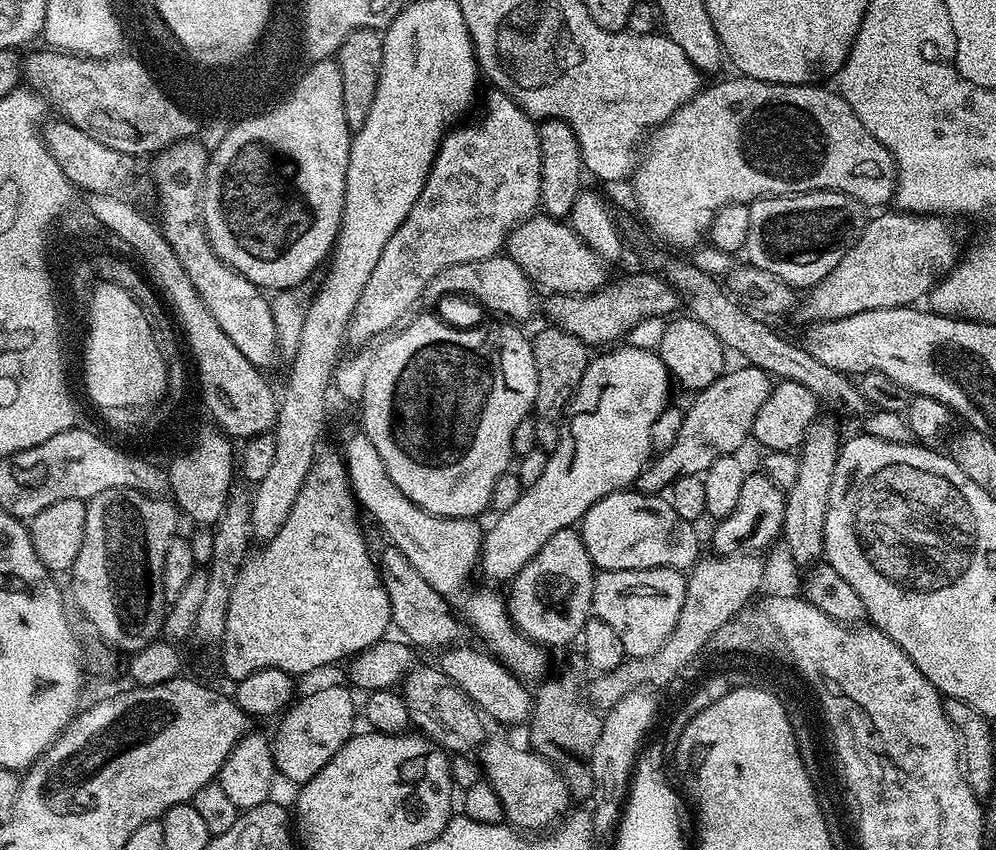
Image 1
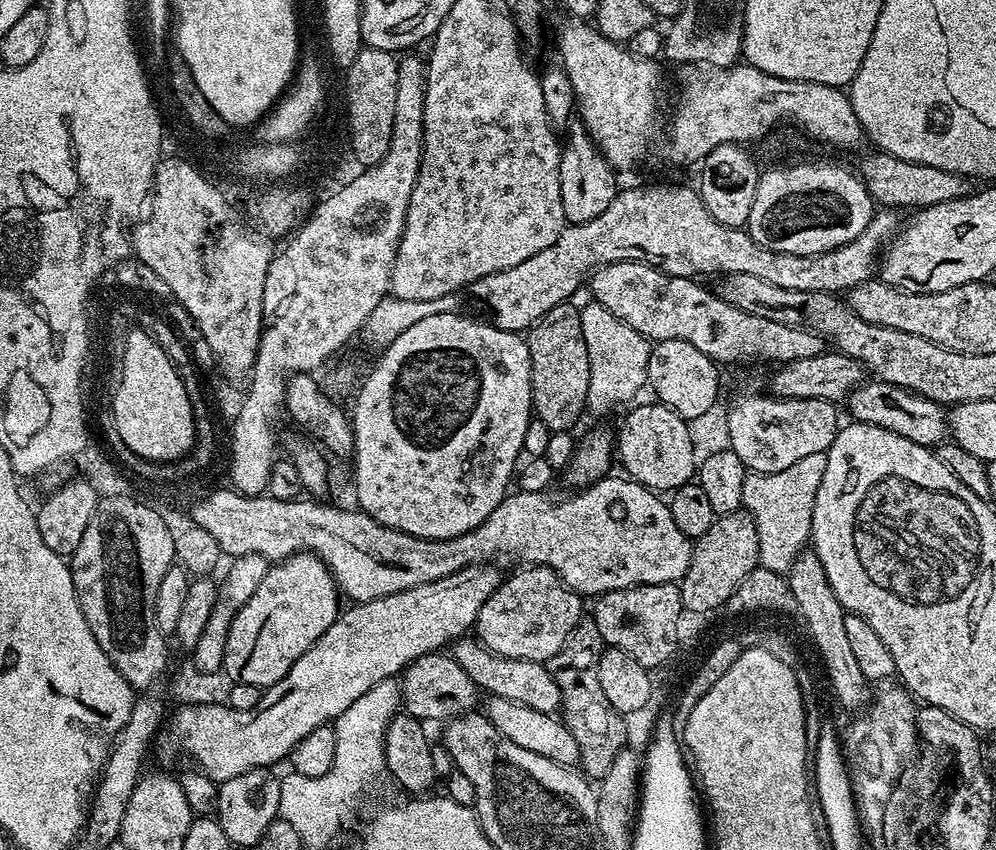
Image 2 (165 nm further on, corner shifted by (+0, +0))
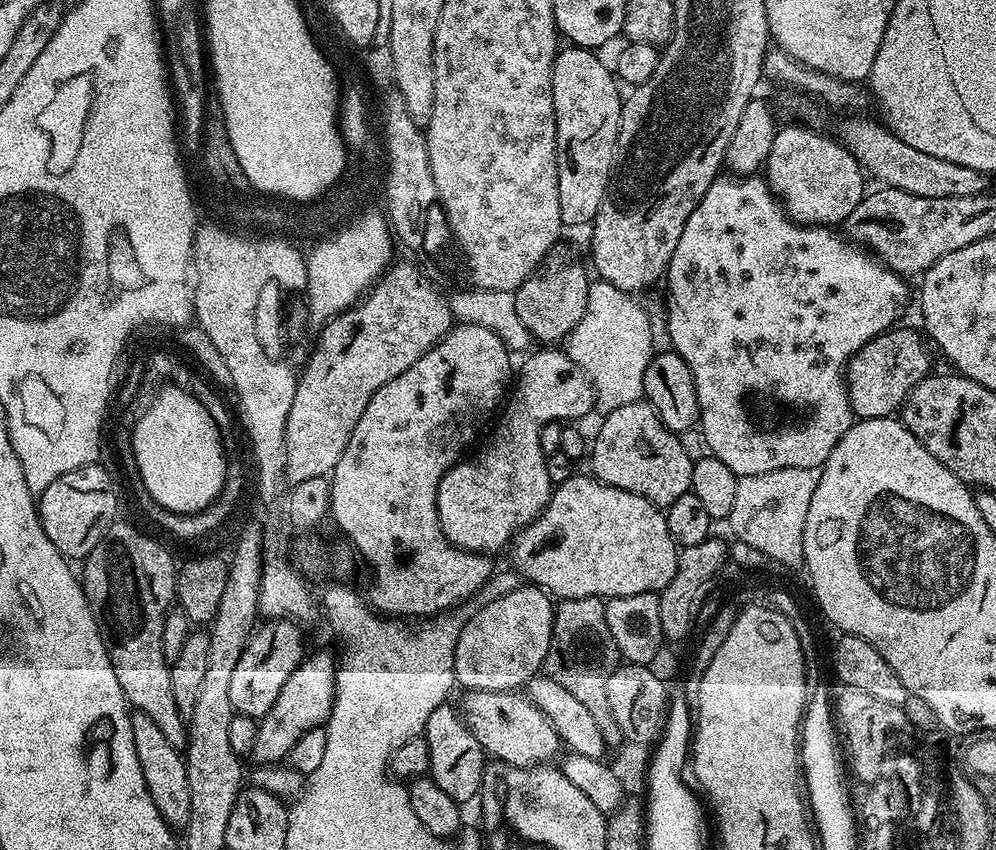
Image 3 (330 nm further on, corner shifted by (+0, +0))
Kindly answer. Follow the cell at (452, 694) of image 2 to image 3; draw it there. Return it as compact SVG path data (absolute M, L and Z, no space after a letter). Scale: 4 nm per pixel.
M478 690L465 691L458 703L458 711L464 718L464 725L478 738L485 753L493 761L502 764L514 764L519 768L535 768L547 765L556 755L562 752L562 741L559 734L550 726L550 718L528 700L527 695L519 691L491 692Z

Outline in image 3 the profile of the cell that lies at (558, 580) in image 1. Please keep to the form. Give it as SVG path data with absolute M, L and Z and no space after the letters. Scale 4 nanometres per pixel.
M522 586L518 590L510 590L510 594L502 594L494 598L494 602L483 604L474 614L474 618L470 618L470 622L466 622L458 634L458 642L454 650L457 685L469 692L478 690L511 692L523 689L544 667L546 650L550 650L550 634L555 621L553 597L543 588L535 586Z

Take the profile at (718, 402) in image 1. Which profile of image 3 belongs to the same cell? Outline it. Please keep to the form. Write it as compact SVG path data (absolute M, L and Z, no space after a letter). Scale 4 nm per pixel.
M893 327L866 342L849 358L846 383L853 417L869 420L899 413L914 386L918 386L918 382L925 380L933 371L932 356L928 353L929 345L925 337L912 328L900 327Z

